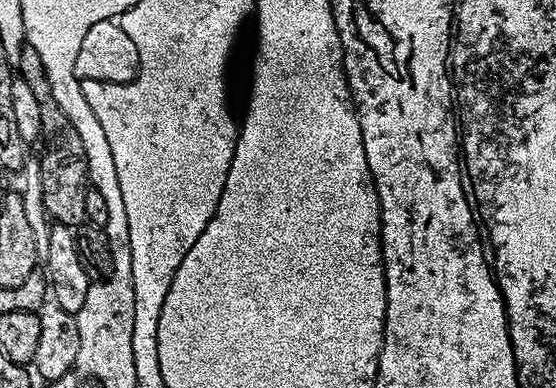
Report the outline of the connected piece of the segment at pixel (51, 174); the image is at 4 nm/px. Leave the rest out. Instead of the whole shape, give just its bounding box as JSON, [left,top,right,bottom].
[18,45,90,229]

